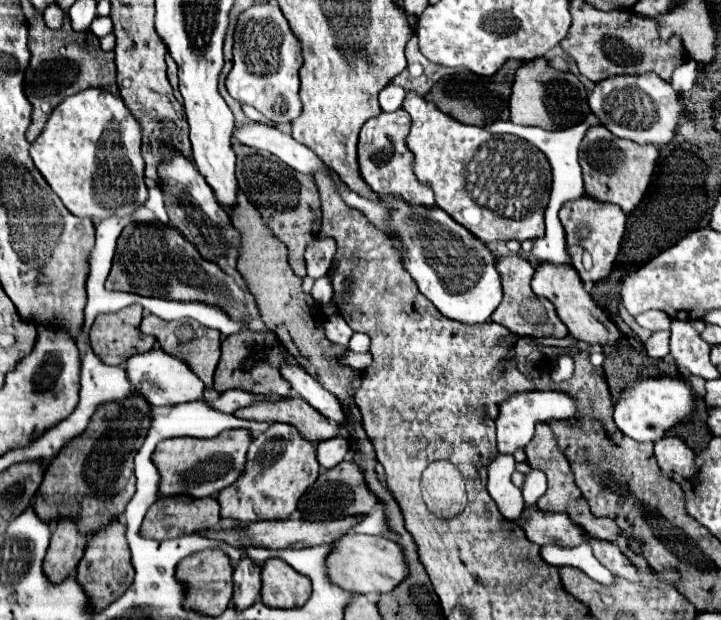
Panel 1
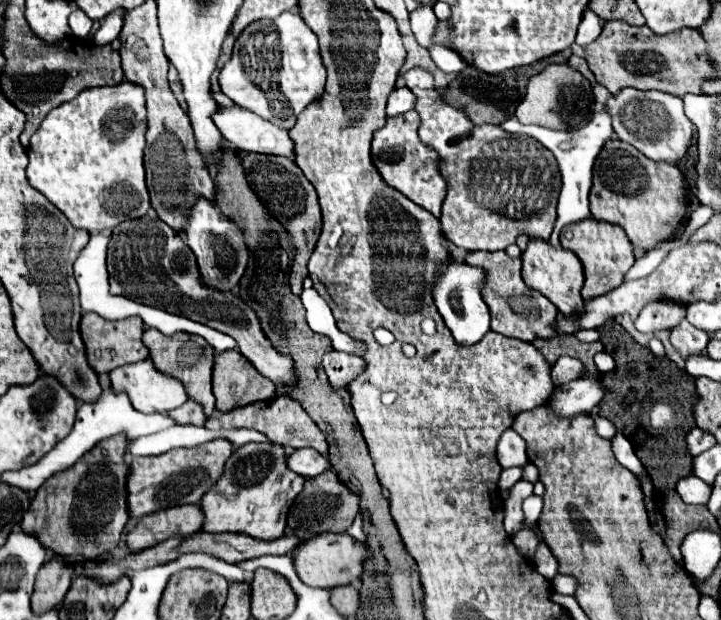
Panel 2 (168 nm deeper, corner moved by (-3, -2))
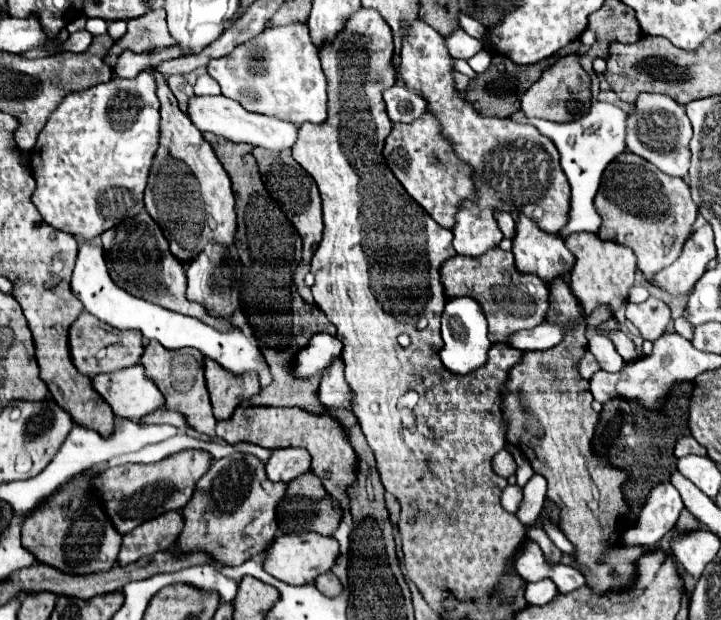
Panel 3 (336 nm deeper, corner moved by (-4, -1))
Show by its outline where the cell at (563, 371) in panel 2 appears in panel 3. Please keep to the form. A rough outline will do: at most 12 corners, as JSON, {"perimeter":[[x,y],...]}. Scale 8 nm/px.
{"perimeter":[[590,352],[578,362],[582,378],[590,380],[600,370],[598,362]]}

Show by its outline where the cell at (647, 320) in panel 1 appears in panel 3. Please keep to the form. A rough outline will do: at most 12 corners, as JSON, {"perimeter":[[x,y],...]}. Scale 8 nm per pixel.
{"perimeter":[[658,298],[628,304],[626,318],[644,340],[658,340],[672,320]]}

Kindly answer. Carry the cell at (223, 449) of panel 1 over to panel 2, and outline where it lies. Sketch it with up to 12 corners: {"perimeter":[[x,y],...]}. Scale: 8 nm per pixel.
{"perimeter":[[215,439],[129,459],[133,519],[199,503],[233,449]]}

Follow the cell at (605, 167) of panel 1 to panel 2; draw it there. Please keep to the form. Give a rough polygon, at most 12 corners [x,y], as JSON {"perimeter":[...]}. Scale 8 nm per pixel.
{"perimeter":[[609,141],[591,215],[643,255],[673,237],[691,201],[683,173]]}

